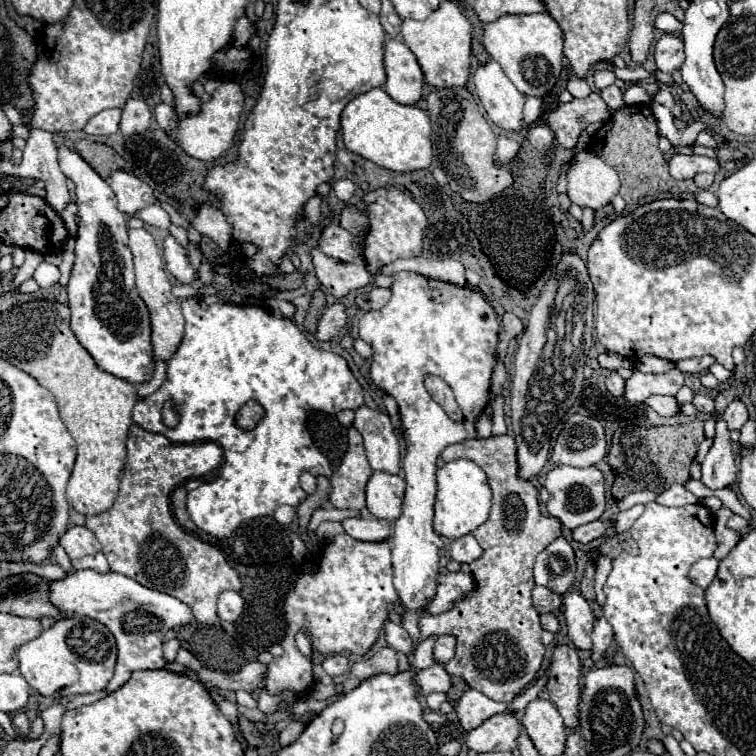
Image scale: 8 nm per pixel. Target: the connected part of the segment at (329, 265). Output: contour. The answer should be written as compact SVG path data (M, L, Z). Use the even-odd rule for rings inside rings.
M319 248L313 250L313 264L319 282L329 288L335 298L343 298L355 288L367 286L373 278L373 274L369 274L361 264L339 262L331 256L325 256Z

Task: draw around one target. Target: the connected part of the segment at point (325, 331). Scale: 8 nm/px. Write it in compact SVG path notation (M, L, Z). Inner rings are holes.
M333 304L327 306L327 310L323 312L323 316L317 322L317 332L315 338L319 342L327 342L333 336L339 334L339 330L347 324L347 314L345 314L345 306L343 304Z

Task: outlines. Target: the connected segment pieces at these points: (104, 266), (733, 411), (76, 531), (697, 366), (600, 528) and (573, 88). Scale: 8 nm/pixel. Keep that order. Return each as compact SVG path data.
M59 146L57 152L61 172L75 182L75 202L79 206L77 260L67 284L71 330L99 368L131 384L147 382L155 370L151 358L151 324L149 310L135 290L133 256L127 244L127 216L117 210L109 184L75 150Z
M733 400L727 410L723 412L723 420L727 422L729 430L741 430L741 426L747 422L747 408L741 400Z
M73 526L73 528L69 528L61 536L59 544L65 548L65 552L69 554L69 558L83 558L87 554L95 554L95 552L101 550L99 540L85 526Z
M703 356L703 358L691 358L691 360L681 360L675 366L683 372L683 374L695 374L695 372L703 372L707 370L715 360L711 356Z
M595 520L591 524L583 524L583 526L573 530L573 540L581 542L581 544L589 544L589 542L601 538L607 528L609 528L609 522L603 522L603 520Z
M575 78L568 81L566 89L574 98L578 99L586 98L591 93L591 88L585 81Z

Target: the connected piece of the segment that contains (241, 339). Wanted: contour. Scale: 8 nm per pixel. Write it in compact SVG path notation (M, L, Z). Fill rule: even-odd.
M187 298L181 302L181 310L185 316L185 336L181 340L181 346L169 360L163 386L155 394L135 404L133 420L149 432L167 436L173 444L215 442L221 446L221 466L211 478L207 478L207 482L203 482L203 486L189 492L187 512L195 526L203 532L215 538L227 538L245 520L273 514L273 510L281 504L297 506L307 496L299 486L301 472L311 472L313 476L331 476L329 460L315 448L307 420L313 412L337 414L345 408L357 410L363 404L363 388L341 356L317 350L289 318L275 318L263 306L219 302L209 308L201 308L195 298ZM247 400L261 402L265 408L265 416L261 420L261 426L243 432L235 428L233 418L239 406L243 406ZM165 402L173 402L175 412L179 414L179 422L173 428L163 424L161 410Z

